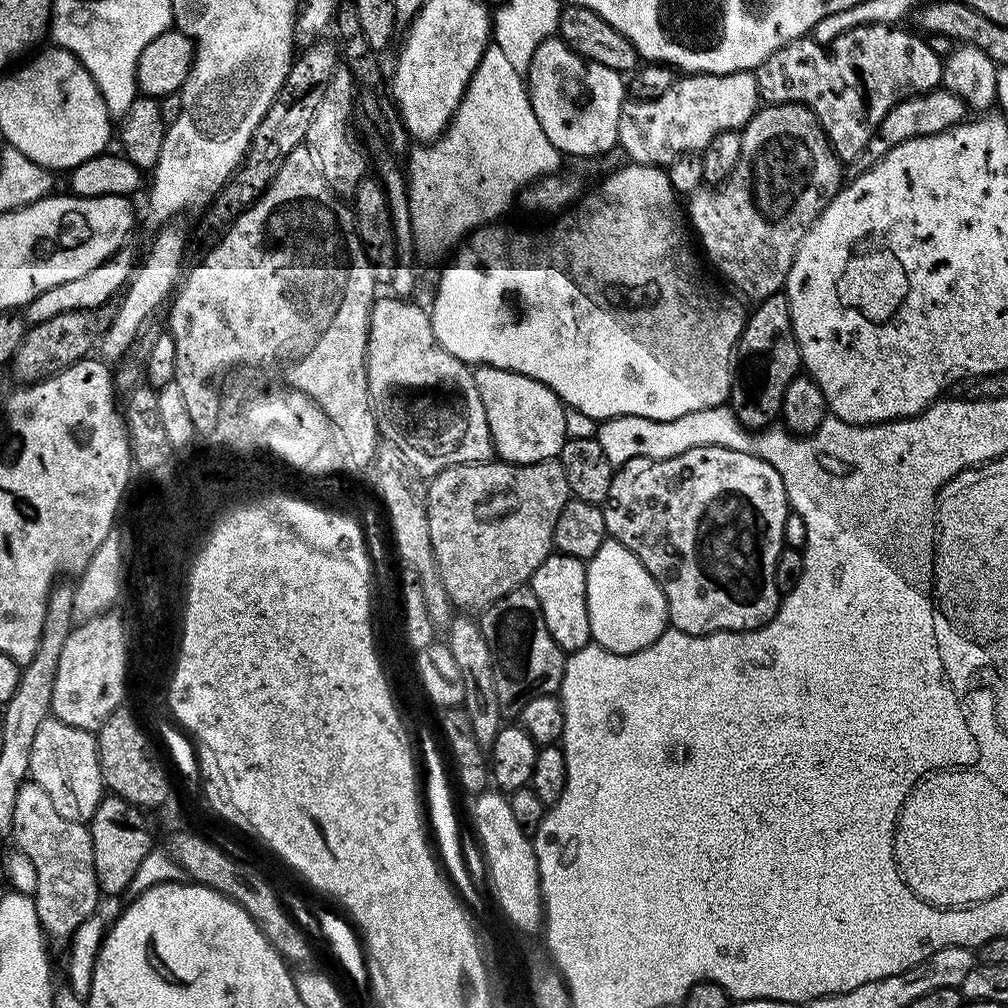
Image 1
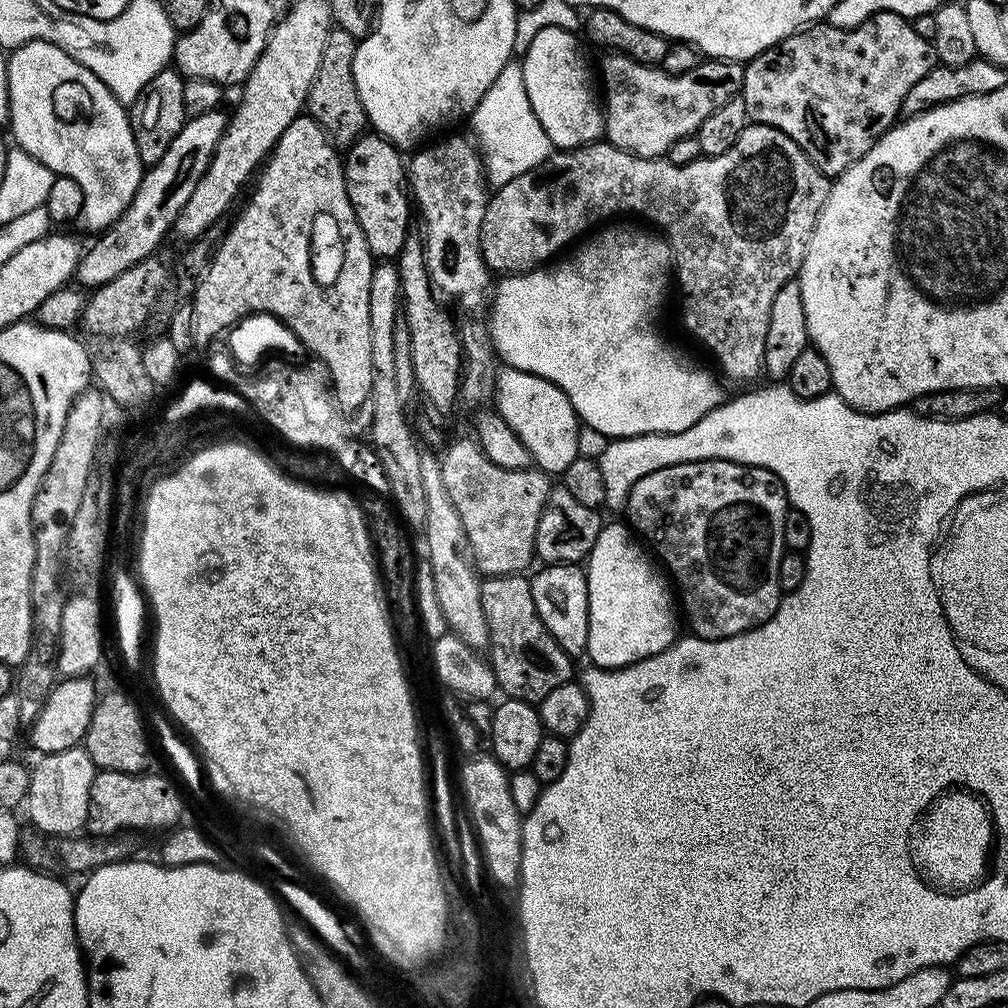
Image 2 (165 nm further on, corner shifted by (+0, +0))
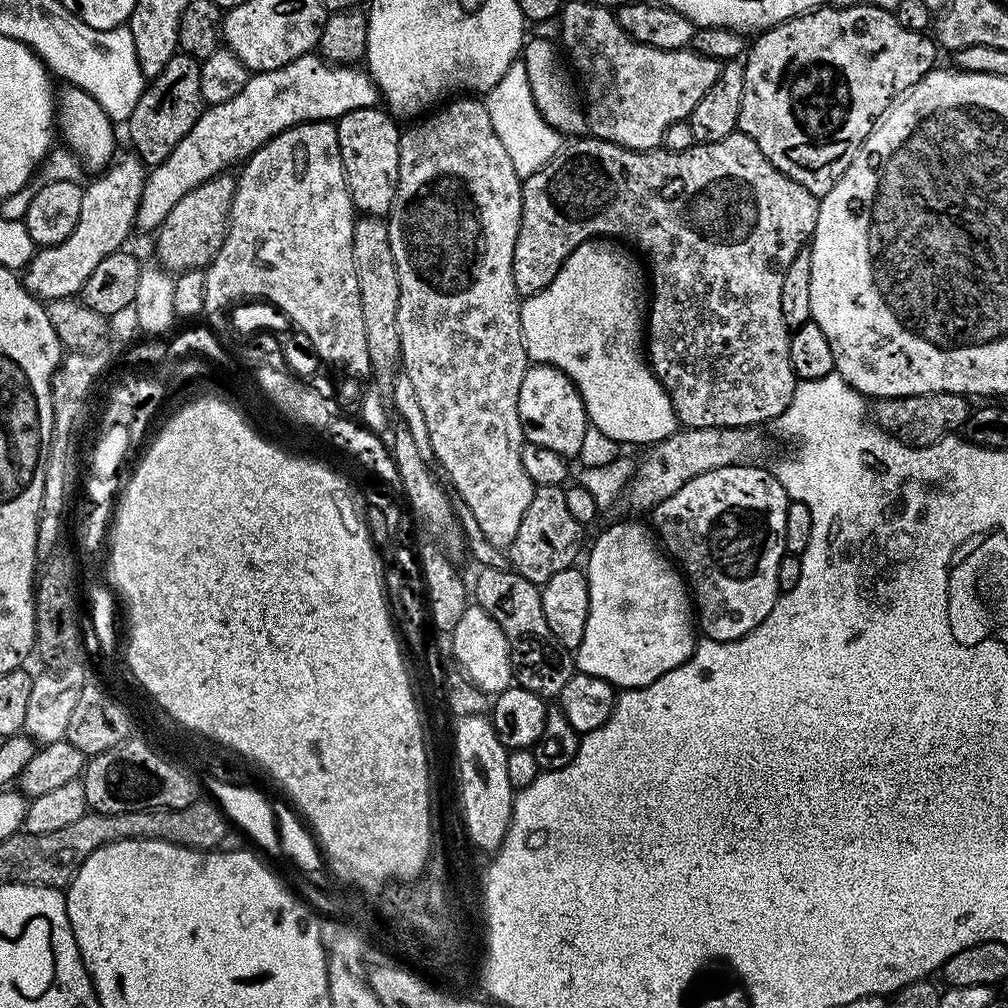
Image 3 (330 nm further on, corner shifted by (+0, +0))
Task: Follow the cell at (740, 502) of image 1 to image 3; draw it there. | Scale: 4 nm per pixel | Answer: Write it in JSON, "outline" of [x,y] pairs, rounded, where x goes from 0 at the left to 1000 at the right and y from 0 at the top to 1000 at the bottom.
{"outline":[[[739,458],[692,470],[692,474],[685,474],[677,486],[665,490],[661,498],[653,498],[653,502],[645,508],[646,523],[654,539],[681,572],[693,626],[704,635],[735,635],[741,627],[748,625],[748,621],[758,616],[760,609],[764,609],[769,601],[770,592],[775,590],[772,558],[776,558],[780,551],[778,531],[784,497],[769,470],[763,465],[761,468],[758,464],[746,463],[750,462]]]}

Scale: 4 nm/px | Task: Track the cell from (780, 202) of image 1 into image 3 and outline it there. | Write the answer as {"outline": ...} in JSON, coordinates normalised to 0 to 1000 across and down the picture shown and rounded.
{"outline":[[[733,129],[716,137],[716,141],[689,142],[685,149],[676,151],[631,151],[609,141],[590,137],[575,138],[579,137],[568,138],[571,139],[568,143],[561,142],[552,155],[546,157],[542,165],[538,165],[538,169],[519,176],[518,220],[514,224],[514,240],[510,244],[510,284],[517,295],[529,294],[531,290],[546,284],[562,255],[580,238],[620,234],[624,243],[631,242],[630,249],[641,259],[641,270],[645,275],[645,305],[641,310],[641,352],[648,371],[663,388],[672,418],[681,425],[750,425],[758,423],[754,421],[761,417],[762,420],[771,417],[776,407],[784,403],[792,380],[784,363],[784,326],[776,315],[776,276],[780,268],[784,268],[784,260],[788,260],[792,248],[799,246],[810,232],[813,197],[804,192],[800,185],[792,185],[792,181],[780,177],[780,173],[776,173],[776,169],[769,167],[760,157],[760,153],[752,149],[750,142]]]}

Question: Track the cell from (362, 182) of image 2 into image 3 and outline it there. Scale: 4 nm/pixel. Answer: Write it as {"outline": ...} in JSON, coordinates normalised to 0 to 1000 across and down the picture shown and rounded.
{"outline":[[[377,105],[347,109],[347,113],[338,115],[332,120],[335,149],[339,153],[339,165],[343,173],[343,185],[349,197],[349,205],[354,211],[362,214],[384,215],[385,210],[391,204],[391,192],[395,185],[399,130],[398,124],[395,125],[392,121],[394,122]]]}

